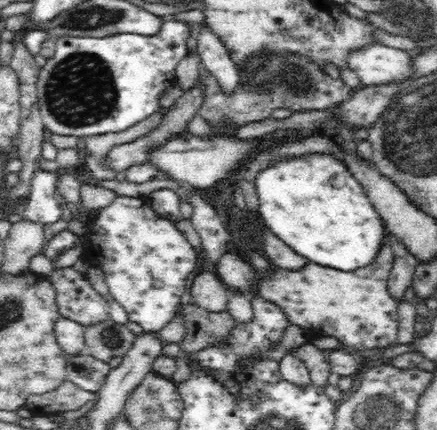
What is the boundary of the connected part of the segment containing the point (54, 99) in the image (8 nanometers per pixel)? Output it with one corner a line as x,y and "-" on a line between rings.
163,21
158,33
152,37
144,37
141,34
115,34
104,38
88,38
78,35
62,35
55,39
56,52
52,58
47,59
46,64
40,69
37,87
37,97
39,102
39,111
43,126
48,126
48,129
53,134
70,134
70,136
94,136
94,134
108,134
108,132
122,132
132,124
148,118
153,115
156,117
161,110
160,96
164,94
166,88
170,88
176,82
175,68
180,60
186,56
189,50
190,26
182,21

